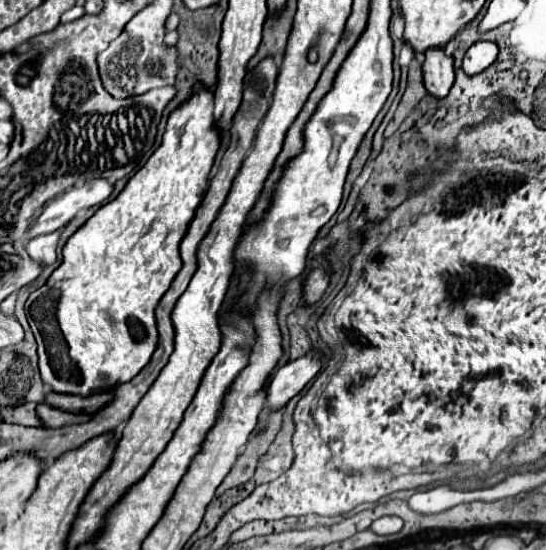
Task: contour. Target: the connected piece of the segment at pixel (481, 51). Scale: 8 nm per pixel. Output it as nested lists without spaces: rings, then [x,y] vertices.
[[[476,41],[474,45],[470,45],[470,49],[464,55],[462,61],[462,69],[468,75],[476,75],[480,71],[484,71],[486,67],[490,67],[494,63],[498,55],[498,45],[490,43],[490,41]]]

